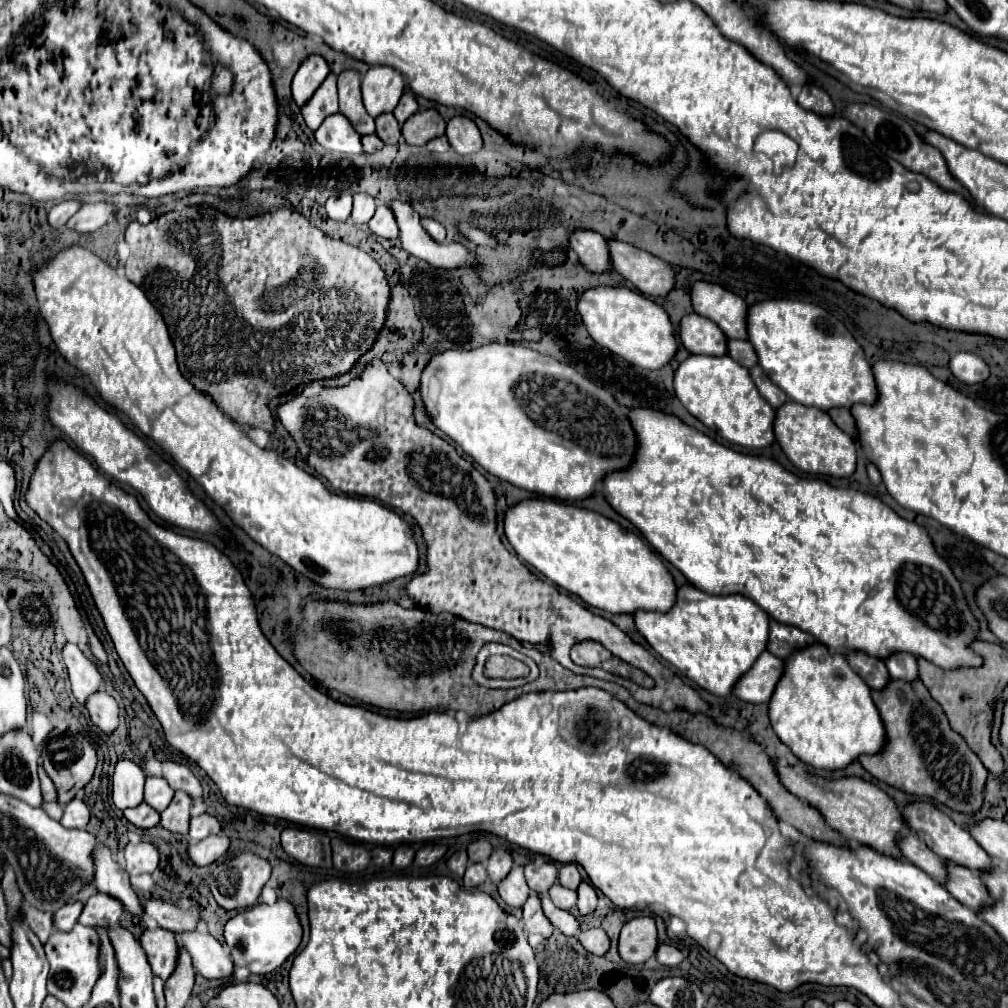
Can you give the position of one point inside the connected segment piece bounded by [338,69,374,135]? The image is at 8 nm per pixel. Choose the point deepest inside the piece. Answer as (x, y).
(351, 105)

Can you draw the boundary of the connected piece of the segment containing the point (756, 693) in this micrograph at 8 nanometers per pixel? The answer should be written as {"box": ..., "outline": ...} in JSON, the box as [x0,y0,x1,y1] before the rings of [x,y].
{"box":[732,651,782,703],"outline":[[[764,651],[752,669],[740,677],[740,681],[732,687],[732,695],[748,703],[768,703],[772,691],[782,677],[782,659]]]}

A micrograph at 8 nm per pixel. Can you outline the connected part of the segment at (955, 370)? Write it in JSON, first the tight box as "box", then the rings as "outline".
{"box":[950,353,990,383],"outline":[[[956,353],[952,359],[950,359],[950,371],[952,375],[962,381],[962,383],[982,383],[990,371],[988,371],[988,365],[974,353]]]}

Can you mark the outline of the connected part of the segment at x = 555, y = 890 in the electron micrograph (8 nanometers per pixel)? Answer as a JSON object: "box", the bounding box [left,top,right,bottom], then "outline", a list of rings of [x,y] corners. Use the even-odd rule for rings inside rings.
{"box":[548,883,576,911],"outline":[[[554,883],[554,885],[550,887],[548,895],[550,895],[552,903],[554,903],[556,907],[560,907],[560,909],[570,911],[570,909],[576,905],[576,891],[566,889],[566,887],[562,887],[560,883]]]}

